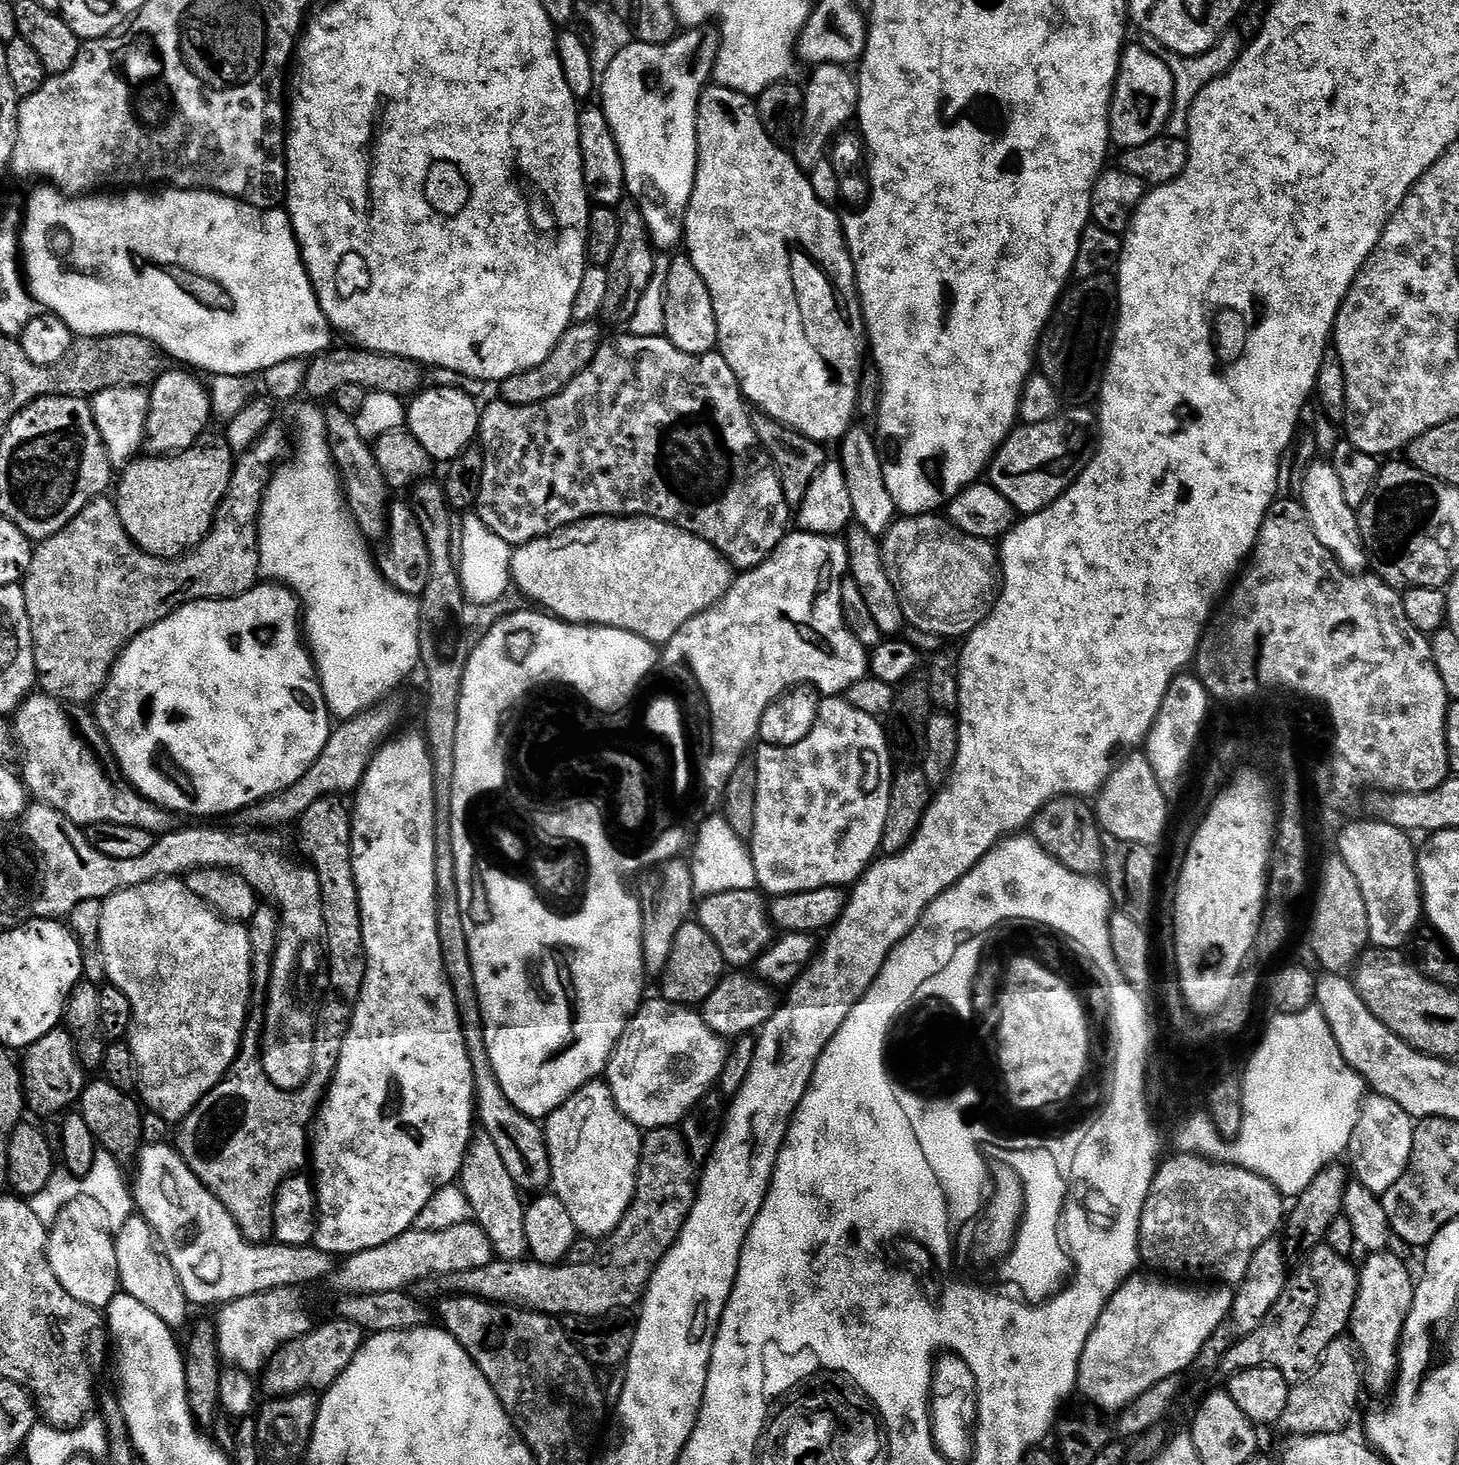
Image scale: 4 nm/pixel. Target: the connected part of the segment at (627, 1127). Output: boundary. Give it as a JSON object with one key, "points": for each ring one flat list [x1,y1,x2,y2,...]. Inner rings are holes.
{"points":[[608,1078,589,1080,586,1086,579,1088,567,1102,560,1105,558,1115,560,1115,560,1128,564,1131,564,1144,568,1147,571,1175,578,1177,585,1194,595,1204,596,1211,605,1221,623,1220,642,1184,640,1155,644,1152,644,1140,640,1137,639,1126,620,1109,620,1104,616,1101,616,1092,612,1089]]}

